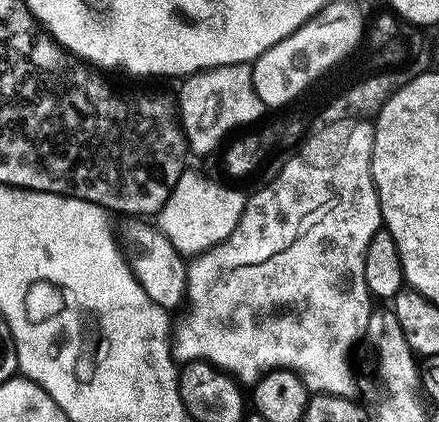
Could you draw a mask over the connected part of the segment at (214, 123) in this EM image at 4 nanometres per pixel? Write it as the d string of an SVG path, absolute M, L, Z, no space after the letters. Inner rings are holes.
M244 62L201 70L198 74L188 75L180 84L179 117L194 155L211 153L221 141L220 146L226 141L225 134L259 121L266 110L263 100L259 100L259 92L255 92L253 67Z

